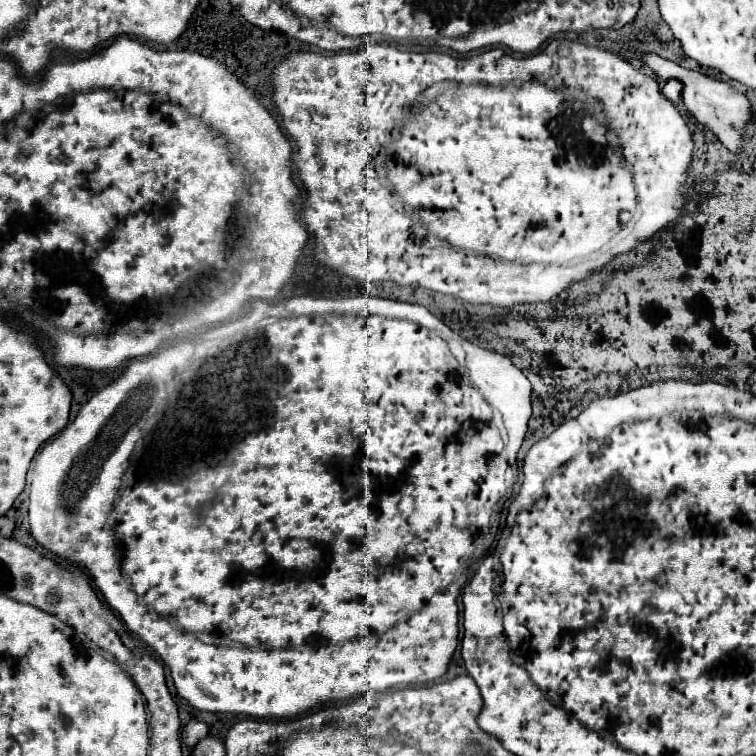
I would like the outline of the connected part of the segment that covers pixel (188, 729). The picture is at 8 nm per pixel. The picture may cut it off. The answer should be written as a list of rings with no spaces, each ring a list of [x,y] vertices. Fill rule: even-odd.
[[[193,718],[193,720],[189,720],[187,724],[185,724],[185,728],[183,728],[183,732],[181,732],[181,740],[183,740],[183,744],[187,744],[187,746],[195,746],[201,738],[205,738],[209,734],[209,726],[205,724],[205,722],[201,722],[201,720],[197,720],[197,718]]]

